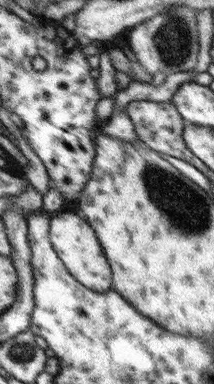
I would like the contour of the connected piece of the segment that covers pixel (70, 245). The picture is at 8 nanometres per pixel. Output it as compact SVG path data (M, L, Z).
M64 208L55 215L52 215L49 226L49 237L56 255L65 264L68 272L80 284L83 284L90 290L102 293L112 289L111 266L104 255L104 250L94 230L92 230L88 221L77 212L76 208Z

